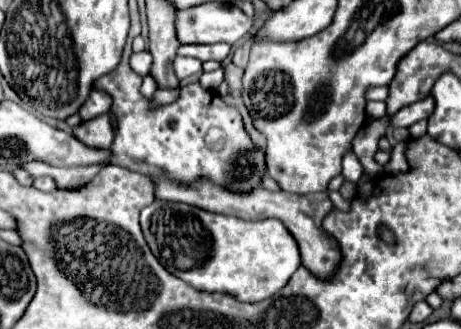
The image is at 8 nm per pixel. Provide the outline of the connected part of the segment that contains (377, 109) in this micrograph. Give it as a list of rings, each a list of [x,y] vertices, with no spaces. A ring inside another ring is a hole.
[[[368,101],[365,111],[369,119],[379,119],[386,114],[386,103],[384,101]]]

